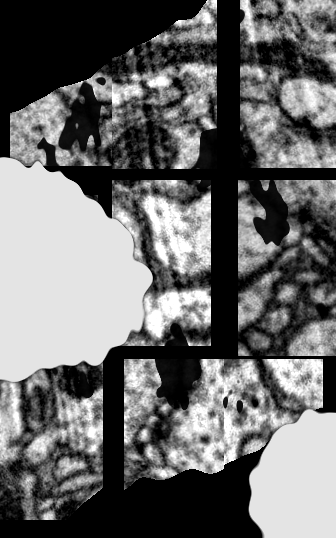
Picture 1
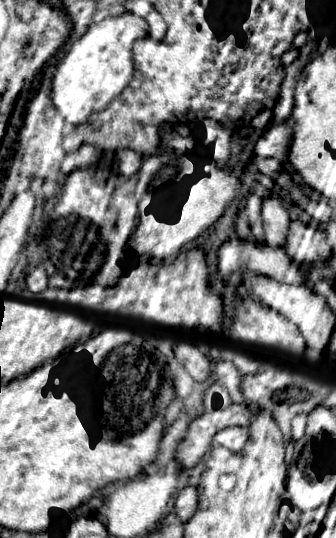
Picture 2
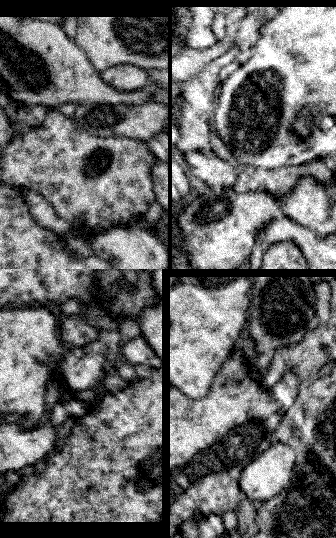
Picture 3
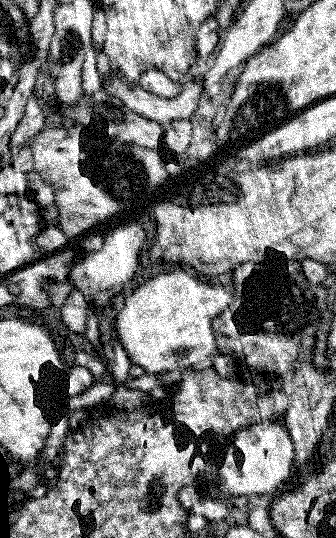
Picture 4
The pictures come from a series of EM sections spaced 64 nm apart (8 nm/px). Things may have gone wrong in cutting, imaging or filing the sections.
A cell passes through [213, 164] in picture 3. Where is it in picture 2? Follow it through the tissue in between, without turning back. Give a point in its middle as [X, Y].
[197, 364]

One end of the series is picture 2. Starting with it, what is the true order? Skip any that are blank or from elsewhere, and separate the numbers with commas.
2, 4, 1, 3

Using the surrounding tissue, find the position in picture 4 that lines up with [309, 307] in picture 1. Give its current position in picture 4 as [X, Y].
[78, 356]

